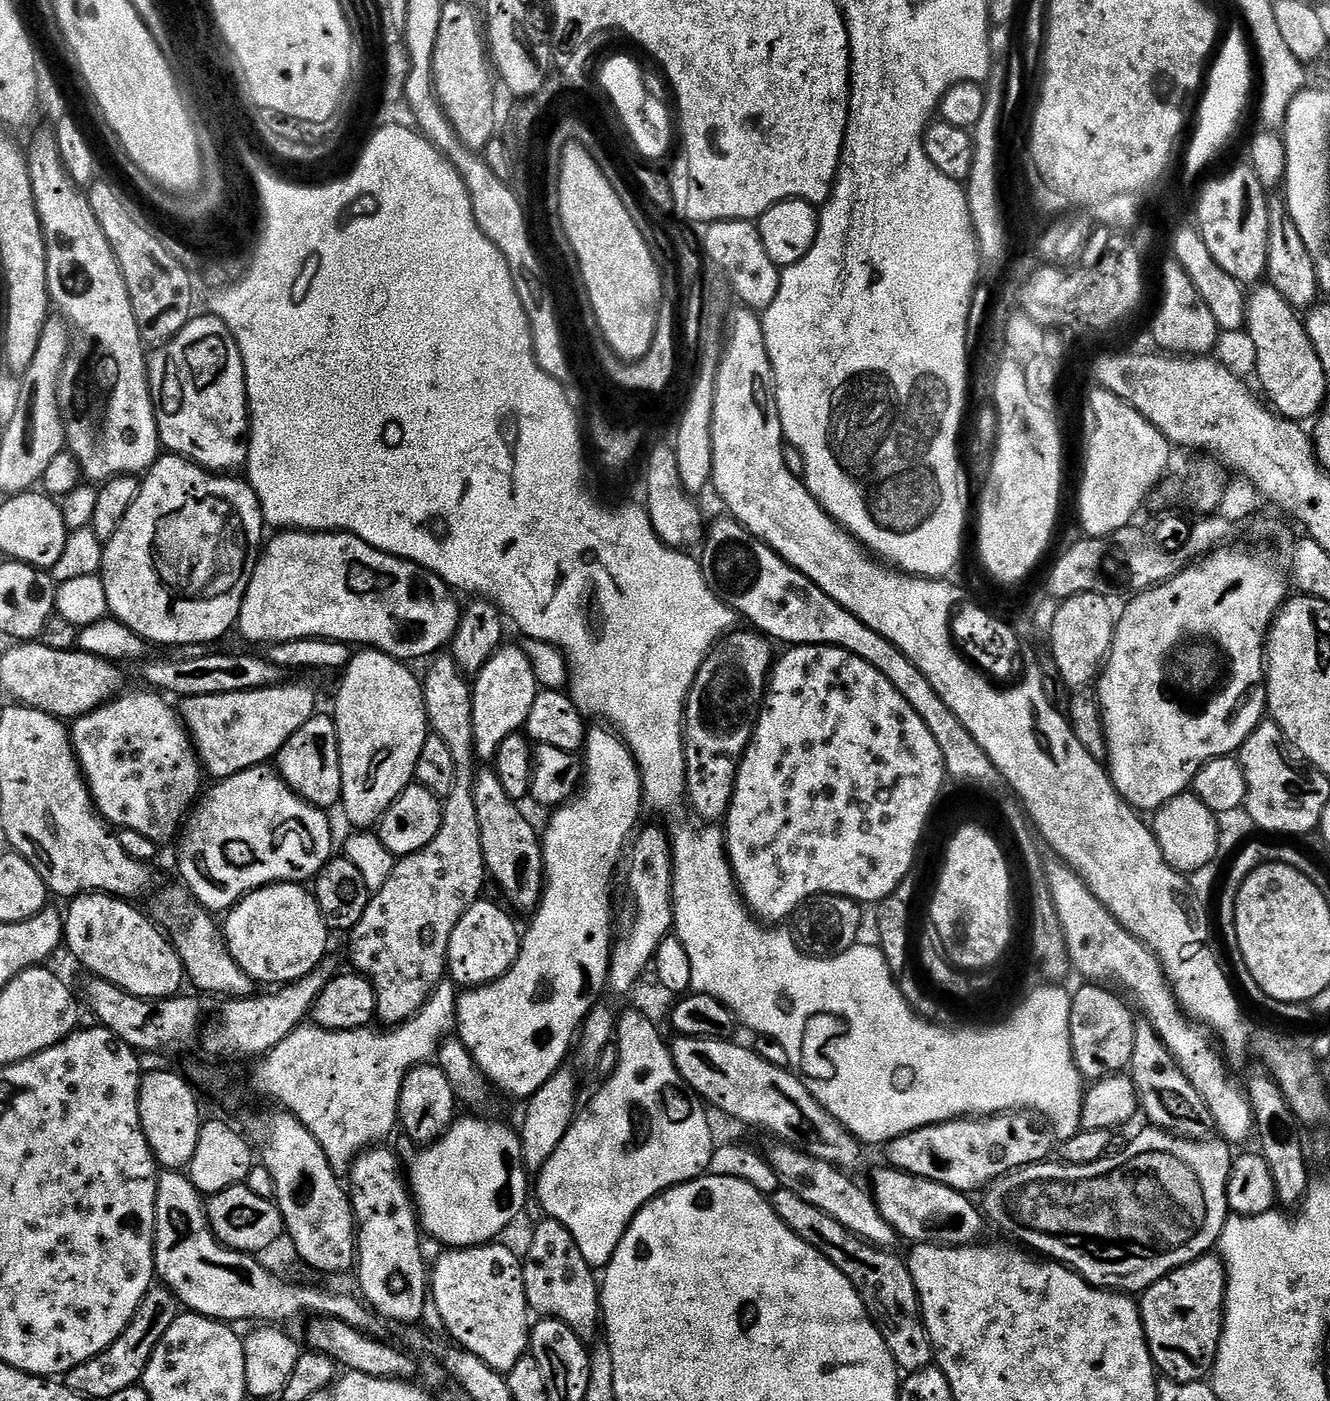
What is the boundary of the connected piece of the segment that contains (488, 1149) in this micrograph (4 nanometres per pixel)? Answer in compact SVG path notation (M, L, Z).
M459 1117L453 1121L451 1127L437 1141L433 1141L428 1147L421 1149L421 1152L412 1162L410 1170L408 1169L409 1189L413 1195L413 1201L417 1208L417 1219L421 1224L421 1229L428 1233L440 1243L443 1247L455 1250L458 1248L472 1248L480 1244L487 1244L495 1241L520 1214L528 1198L528 1179L530 1174L524 1164L521 1150L521 1140L519 1133L500 1122L492 1120L482 1120L480 1118Z

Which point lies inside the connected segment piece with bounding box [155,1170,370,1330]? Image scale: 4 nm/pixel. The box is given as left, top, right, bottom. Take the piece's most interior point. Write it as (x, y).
(208, 1278)

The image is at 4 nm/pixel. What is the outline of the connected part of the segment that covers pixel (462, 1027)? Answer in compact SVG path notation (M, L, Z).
M589 727L588 741L582 749L585 769L578 798L555 809L549 815L552 817L548 820L548 829L543 829L544 895L531 917L532 929L523 933L520 957L500 980L483 984L481 988L461 991L456 1002L458 1039L467 1046L480 1072L495 1089L497 1087L521 1100L534 1095L563 1067L564 1058L571 1044L573 1047L585 1017L599 1003L600 994L608 988L608 965L612 962L614 947L612 875L616 872L620 855L623 852L625 855L630 837L637 831L636 819L645 798L640 767L628 745L611 727L603 727Z

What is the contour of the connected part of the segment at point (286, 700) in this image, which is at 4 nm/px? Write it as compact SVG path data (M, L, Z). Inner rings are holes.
M287 682L234 694L190 696L183 704L182 719L192 738L192 747L207 775L216 776L212 778L217 781L247 768L267 765L279 756L289 738L318 712L316 692L310 685Z

